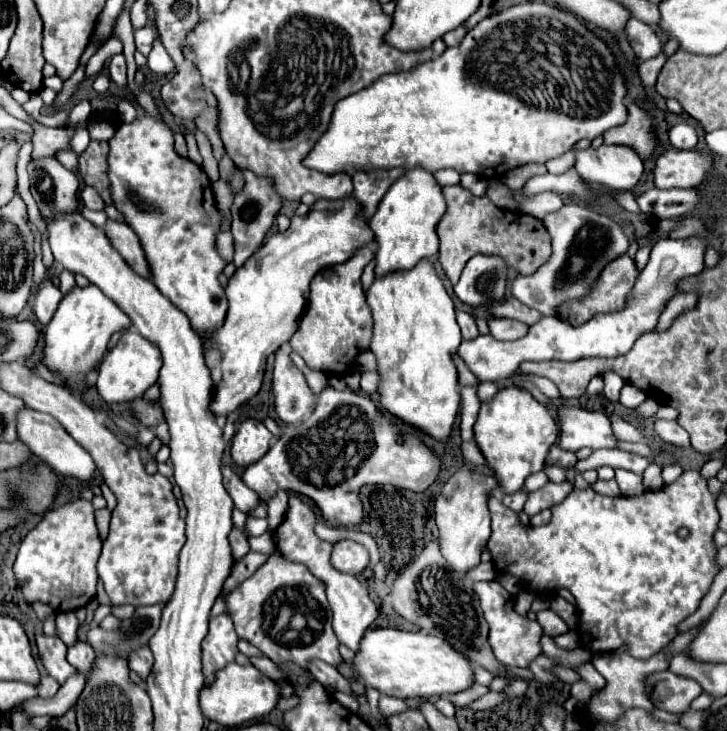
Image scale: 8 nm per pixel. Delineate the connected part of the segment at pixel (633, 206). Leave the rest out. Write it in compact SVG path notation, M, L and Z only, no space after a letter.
M619 192L612 194L612 196L615 197L619 205L627 211L634 212L635 214L641 214L641 210L639 209L635 197L631 192Z

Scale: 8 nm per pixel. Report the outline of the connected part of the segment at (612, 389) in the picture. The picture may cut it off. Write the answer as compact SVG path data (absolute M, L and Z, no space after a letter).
M607 370L607 372L603 372L601 374L601 378L603 378L603 382L605 382L605 388L603 388L603 392L605 392L605 396L609 398L609 400L619 400L619 390L623 388L623 378L617 374L617 372L613 372L613 370Z

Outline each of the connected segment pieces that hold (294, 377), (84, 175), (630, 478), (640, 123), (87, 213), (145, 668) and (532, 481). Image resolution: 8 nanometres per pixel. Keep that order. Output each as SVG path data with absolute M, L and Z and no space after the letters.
M287 350L275 352L273 394L277 416L285 424L299 424L311 416L315 394L307 386L301 370L291 362Z
M91 140L89 148L79 154L79 176L87 186L93 186L99 190L105 204L113 204L111 192L109 192L109 178L107 178L107 142L95 142Z
M615 470L615 480L621 488L621 494L627 494L627 496L635 496L635 494L641 494L645 488L641 484L641 476L631 472L631 470Z
M635 104L627 106L627 122L603 134L605 144L627 144L639 152L641 158L649 158L656 148L657 135L651 116Z
M83 207L81 210L81 214L97 227L103 227L108 219L106 213L103 210L93 211L87 209L86 207Z
M147 646L131 650L131 654L129 654L129 668L133 672L137 672L141 678L147 678L149 670L151 670L151 664L153 664L153 656L151 656L151 650Z
M537 472L537 474L529 476L529 480L525 482L523 490L527 490L527 492L533 492L533 490L539 490L539 488L543 488L547 482L549 482L549 476L547 476L545 472Z

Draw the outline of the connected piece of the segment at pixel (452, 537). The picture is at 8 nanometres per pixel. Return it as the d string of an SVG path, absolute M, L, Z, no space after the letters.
M467 466L457 470L441 488L435 500L435 522L439 528L439 548L453 572L465 576L481 562L481 552L487 546L491 528L487 514L487 488L497 488L495 478L485 478Z

